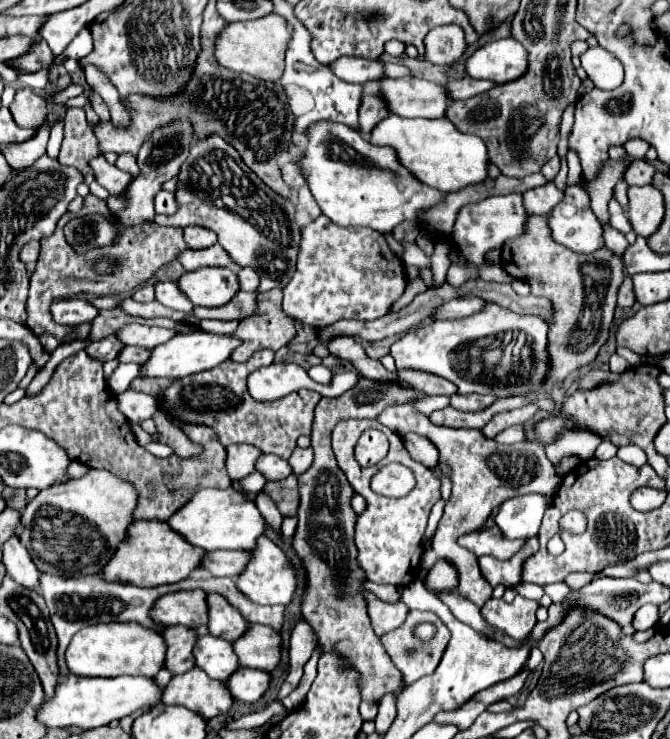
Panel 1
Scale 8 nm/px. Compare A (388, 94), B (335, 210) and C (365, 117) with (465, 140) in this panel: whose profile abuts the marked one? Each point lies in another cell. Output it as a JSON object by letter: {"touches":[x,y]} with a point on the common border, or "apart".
{"A":{"touches":[416,117]},"B":{"touches":[406,167]},"C":{"touches":[379,122]}}

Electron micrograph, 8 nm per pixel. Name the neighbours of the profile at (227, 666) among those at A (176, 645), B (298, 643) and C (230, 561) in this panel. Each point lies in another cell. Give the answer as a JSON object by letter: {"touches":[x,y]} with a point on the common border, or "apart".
{"A":{"touches":[193,652]},"B":"apart","C":"apart"}

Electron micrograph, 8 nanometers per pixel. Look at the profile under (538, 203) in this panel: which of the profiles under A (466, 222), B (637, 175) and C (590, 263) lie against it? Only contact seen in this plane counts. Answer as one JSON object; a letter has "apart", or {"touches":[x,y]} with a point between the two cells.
{"A":{"touches":[524,205]},"B":"apart","C":{"touches":[538,214]}}

